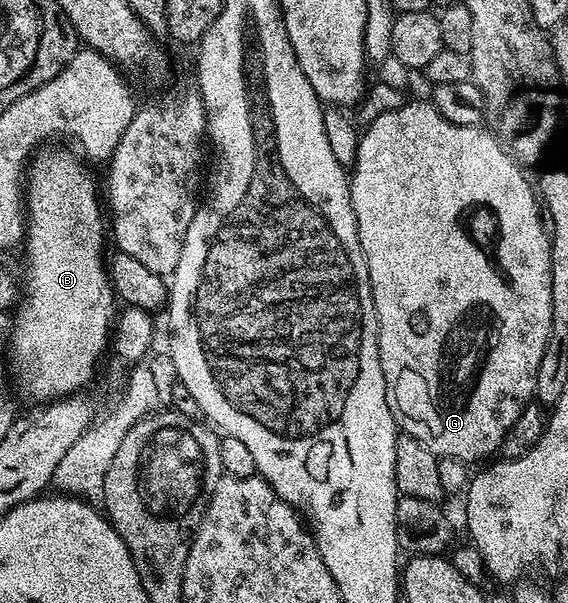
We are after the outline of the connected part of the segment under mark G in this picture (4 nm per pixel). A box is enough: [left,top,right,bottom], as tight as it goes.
[350,100,550,463]

